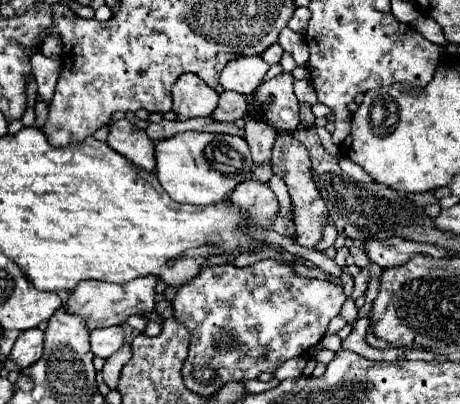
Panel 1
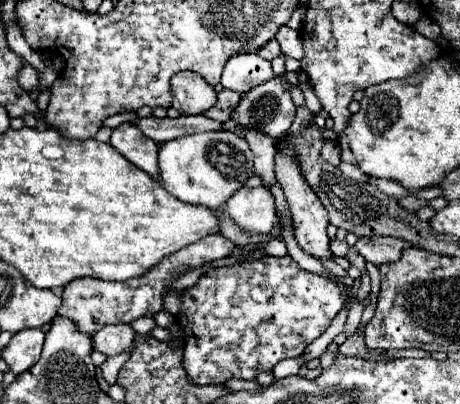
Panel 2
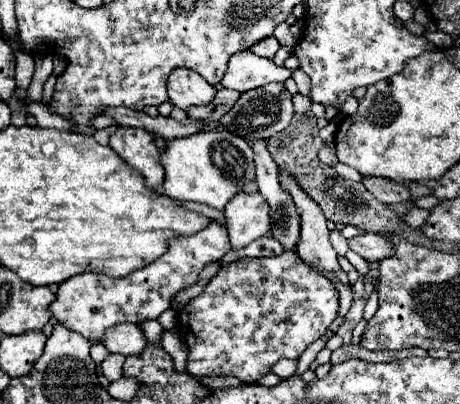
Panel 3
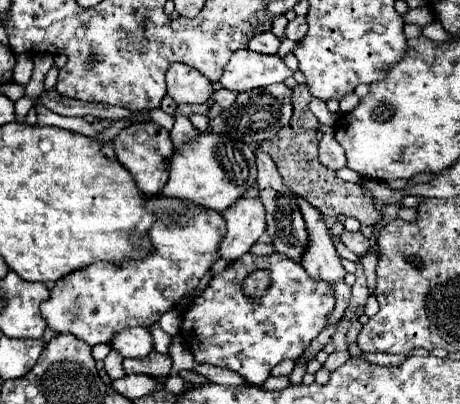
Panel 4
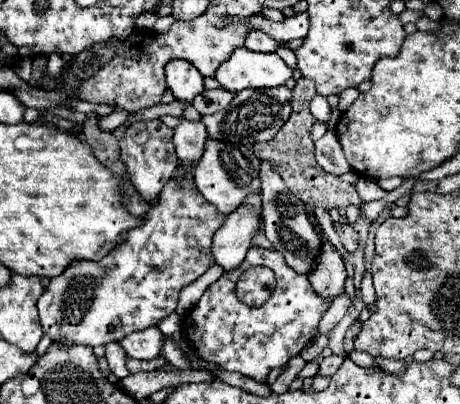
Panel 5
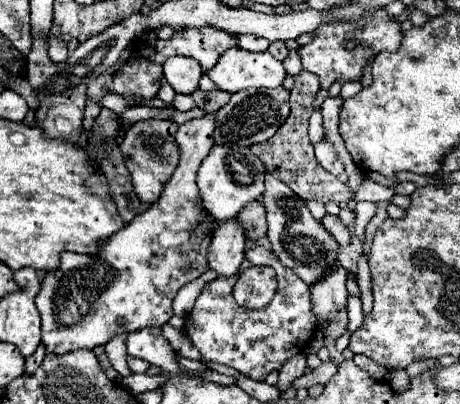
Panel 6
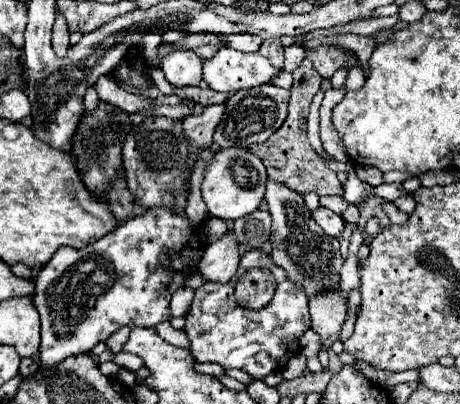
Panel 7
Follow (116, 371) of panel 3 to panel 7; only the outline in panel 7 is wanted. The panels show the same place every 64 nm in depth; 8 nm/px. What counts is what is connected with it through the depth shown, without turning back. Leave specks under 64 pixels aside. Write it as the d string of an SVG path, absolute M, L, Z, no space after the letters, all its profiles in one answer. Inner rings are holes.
M122 326L122 328L118 328L108 340L106 340L106 344L108 344L108 348L116 354L116 352L120 352L122 350L122 346L124 346L124 342L128 340L128 334L130 334L130 326Z

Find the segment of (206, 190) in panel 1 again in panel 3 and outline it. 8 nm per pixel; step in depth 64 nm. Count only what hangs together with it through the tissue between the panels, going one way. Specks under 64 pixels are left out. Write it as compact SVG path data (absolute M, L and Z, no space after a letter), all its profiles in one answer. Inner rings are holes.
M224 130L198 132L168 142L166 152L162 154L162 166L166 170L166 180L160 188L164 196L208 204L216 210L224 210L224 206L236 194L240 194L248 182L254 180L254 160L250 144L240 136Z

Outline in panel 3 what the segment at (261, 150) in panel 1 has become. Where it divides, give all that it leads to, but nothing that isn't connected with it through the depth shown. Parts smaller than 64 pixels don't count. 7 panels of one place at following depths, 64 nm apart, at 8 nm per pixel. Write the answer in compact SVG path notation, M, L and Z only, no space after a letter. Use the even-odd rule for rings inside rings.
M266 140L254 142L252 150L254 150L258 190L270 206L272 238L276 238L286 252L296 252L300 238L300 216L296 212L296 204L280 184L278 166L266 150Z

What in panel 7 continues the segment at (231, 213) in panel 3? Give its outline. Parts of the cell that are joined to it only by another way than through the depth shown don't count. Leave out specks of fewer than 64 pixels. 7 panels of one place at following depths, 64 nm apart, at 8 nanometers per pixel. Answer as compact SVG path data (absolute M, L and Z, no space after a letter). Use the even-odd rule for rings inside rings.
M228 232L220 240L206 246L198 264L200 264L200 274L204 276L204 280L226 284L236 274L238 262L240 262L238 244L232 232Z

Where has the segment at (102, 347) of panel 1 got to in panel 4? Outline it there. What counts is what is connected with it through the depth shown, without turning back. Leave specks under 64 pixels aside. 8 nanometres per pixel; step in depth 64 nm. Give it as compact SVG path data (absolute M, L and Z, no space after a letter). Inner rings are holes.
M128 328L112 340L112 348L126 358L144 358L154 352L154 338L148 328Z

